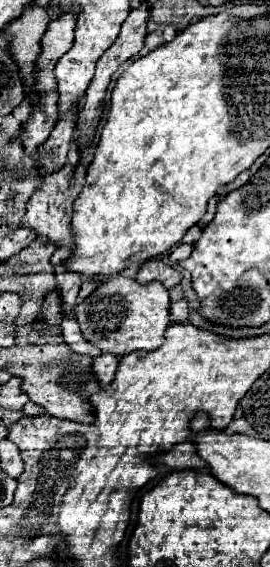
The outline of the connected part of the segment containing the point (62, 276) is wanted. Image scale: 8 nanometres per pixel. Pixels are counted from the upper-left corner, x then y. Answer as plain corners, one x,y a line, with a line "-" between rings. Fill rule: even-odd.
65,261
55,265
55,273
57,273
57,287
65,305
65,315
69,315
73,307
77,305
77,293
81,289
81,275
73,275
71,271
65,271

